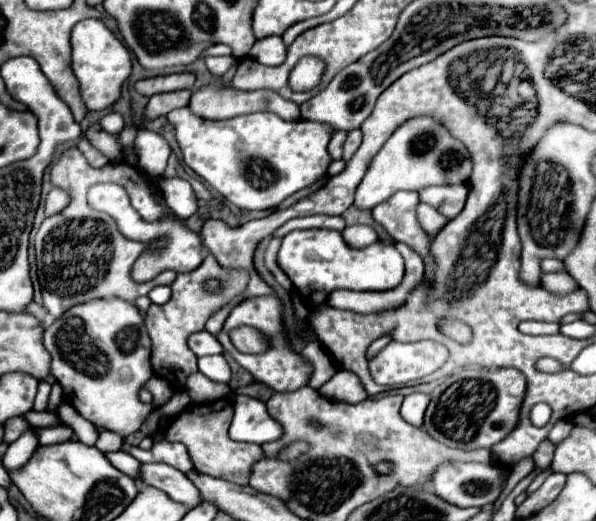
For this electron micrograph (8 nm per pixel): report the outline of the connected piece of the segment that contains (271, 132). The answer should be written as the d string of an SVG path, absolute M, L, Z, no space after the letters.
M188 106L172 110L166 120L174 126L184 164L242 210L278 206L284 198L326 176L332 162L326 146L334 130L328 124L312 120L288 122L272 112L254 112L216 122L192 116Z

